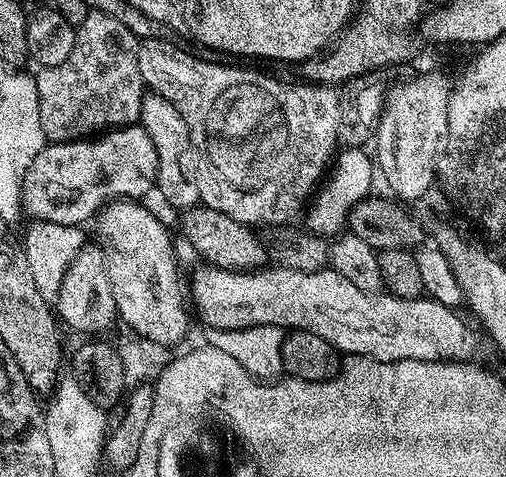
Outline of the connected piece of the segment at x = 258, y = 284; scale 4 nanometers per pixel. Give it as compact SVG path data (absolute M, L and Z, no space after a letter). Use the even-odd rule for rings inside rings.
M209 265L208 271L196 282L190 298L196 301L196 310L206 325L218 330L245 330L251 326L279 326L292 330L314 332L322 336L332 349L344 356L372 358L375 362L467 362L475 359L480 350L480 338L456 315L453 307L434 301L433 298L395 298L387 292L369 292L354 288L346 276L325 268L316 271L300 271L285 268L268 270L261 268L251 272L222 270Z

